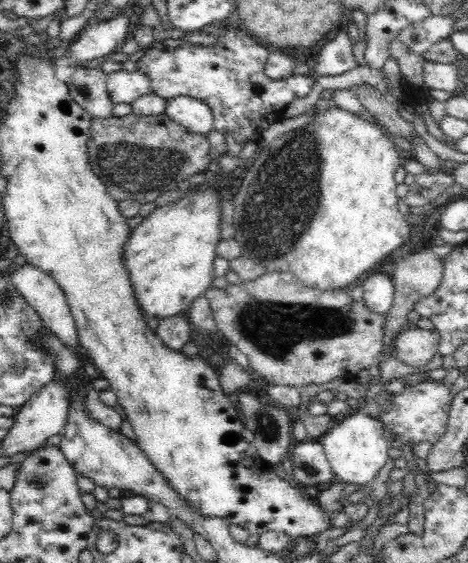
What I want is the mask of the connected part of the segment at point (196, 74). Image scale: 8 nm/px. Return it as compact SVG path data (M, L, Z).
M235 22L227 25L227 33L219 39L215 47L202 47L200 45L178 47L173 52L159 51L148 48L146 54L137 62L136 67L148 75L151 82L151 92L156 93L163 99L173 99L178 95L190 95L204 101L213 112L214 128L221 133L231 131L233 139L239 145L245 146L248 142L256 142L261 137L269 125L279 122L283 117L285 107L293 101L305 97L314 87L318 77L324 75L339 75L359 67L362 63L358 62L353 54L353 48L357 41L353 41L347 29L338 29L339 34L335 39L329 41L327 45L319 51L315 65L308 74L292 74L283 80L271 81L263 74L263 65L270 54L263 48L256 39L248 36L243 30L239 29Z

